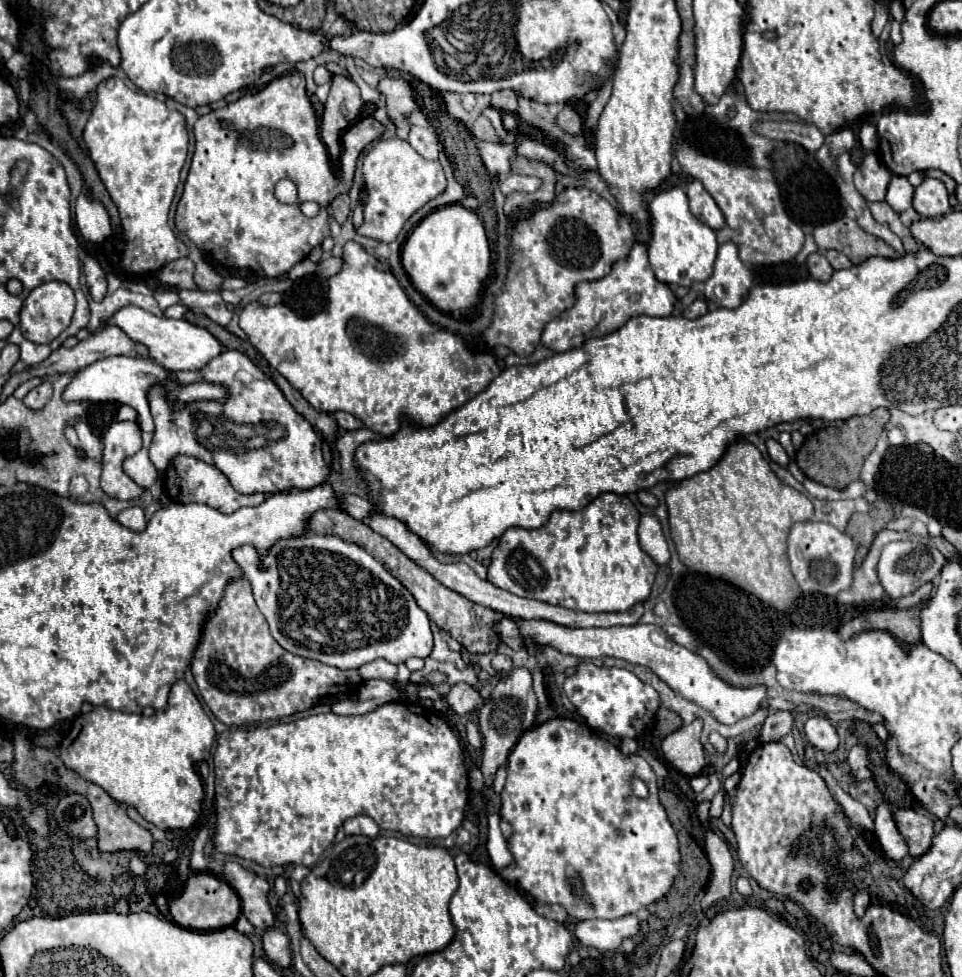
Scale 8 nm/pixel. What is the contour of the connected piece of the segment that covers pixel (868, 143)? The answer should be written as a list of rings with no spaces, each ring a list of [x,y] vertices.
[[[862,125],[860,133],[858,133],[858,139],[860,139],[860,143],[862,143],[862,147],[866,151],[874,149],[876,147],[876,143],[874,143],[874,127],[872,125]]]

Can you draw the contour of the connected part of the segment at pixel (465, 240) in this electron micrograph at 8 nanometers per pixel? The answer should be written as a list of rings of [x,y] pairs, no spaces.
[[[458,203],[432,211],[408,235],[400,257],[412,285],[436,309],[454,317],[476,317],[480,293],[490,273],[490,247],[476,213]]]

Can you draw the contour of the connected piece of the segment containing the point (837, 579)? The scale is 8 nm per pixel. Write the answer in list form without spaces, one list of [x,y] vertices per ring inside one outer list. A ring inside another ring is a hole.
[[[800,521],[790,527],[788,535],[788,563],[790,571],[804,593],[822,593],[822,595],[838,595],[840,591],[848,589],[852,583],[854,571],[854,553],[856,545],[848,535],[832,527],[830,523],[814,523],[814,521]]]

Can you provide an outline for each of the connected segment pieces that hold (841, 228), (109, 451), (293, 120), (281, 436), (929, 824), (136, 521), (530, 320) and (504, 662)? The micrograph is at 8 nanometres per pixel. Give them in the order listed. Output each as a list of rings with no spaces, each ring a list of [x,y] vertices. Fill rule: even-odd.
[[[842,217],[832,223],[818,225],[814,227],[812,235],[822,253],[828,249],[836,249],[844,253],[854,265],[866,261],[872,255],[896,257],[896,251],[888,243],[884,243],[872,233],[866,233],[856,223],[856,219],[850,219],[850,217]]]
[[[124,421],[112,423],[103,433],[104,451],[102,451],[102,477],[100,485],[106,495],[120,501],[136,501],[142,497],[144,487],[136,485],[122,469],[124,461],[140,451],[142,433],[138,423]]]
[[[288,73],[270,81],[260,93],[244,95],[238,101],[202,115],[194,123],[196,151],[192,157],[190,173],[184,183],[184,193],[176,209],[176,229],[192,239],[214,261],[232,267],[250,267],[262,277],[286,275],[296,263],[304,261],[308,253],[318,247],[328,235],[328,205],[342,193],[348,193],[354,179],[356,161],[366,145],[376,141],[384,133],[384,125],[372,115],[354,121],[344,131],[344,147],[338,161],[338,173],[334,177],[326,145],[320,137],[318,117],[306,93],[304,73]],[[280,179],[290,179],[298,187],[298,203],[284,205],[276,199],[274,187]],[[302,201],[314,201],[320,205],[316,217],[304,217],[300,211]]]
[[[224,351],[218,357],[214,357],[210,363],[206,363],[200,371],[180,371],[174,373],[174,377],[182,383],[190,381],[214,381],[228,385],[232,397],[220,405],[216,401],[200,401],[184,407],[182,411],[172,411],[170,403],[164,399],[160,389],[152,389],[148,395],[150,409],[154,415],[156,431],[154,431],[154,441],[150,445],[150,459],[154,467],[164,475],[166,469],[170,467],[170,461],[178,455],[192,455],[196,459],[206,461],[208,465],[218,467],[232,487],[238,493],[280,493],[286,489],[314,489],[322,485],[330,471],[322,459],[322,441],[318,439],[316,431],[304,417],[300,417],[292,405],[286,401],[286,397],[280,393],[280,389],[274,385],[270,377],[262,373],[244,353],[240,351]]]
[[[898,809],[894,811],[894,821],[898,831],[906,839],[912,857],[920,857],[928,851],[934,835],[934,821],[930,815],[918,813],[914,809]]]
[[[128,507],[128,509],[122,509],[122,511],[118,513],[116,521],[118,521],[120,525],[124,525],[126,529],[136,531],[136,533],[140,533],[140,531],[144,531],[144,529],[146,529],[144,511],[142,511],[140,507]]]
[[[586,187],[564,189],[550,207],[538,209],[532,217],[520,219],[516,223],[510,237],[510,247],[514,249],[512,265],[508,271],[506,289],[496,297],[494,323],[484,333],[486,343],[490,347],[504,345],[520,357],[532,355],[536,345],[540,343],[544,325],[576,303],[576,285],[582,281],[592,281],[608,275],[616,261],[630,255],[632,245],[634,245],[634,231],[628,219],[620,211],[616,211],[606,199],[602,199],[598,193]]]
[[[496,653],[496,655],[494,655],[494,659],[492,659],[492,667],[494,667],[498,673],[510,671],[510,669],[512,669],[512,659],[510,659],[510,657],[506,657],[506,655]]]

